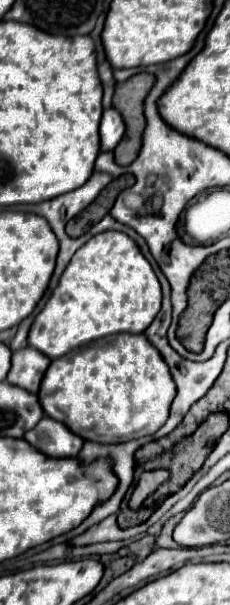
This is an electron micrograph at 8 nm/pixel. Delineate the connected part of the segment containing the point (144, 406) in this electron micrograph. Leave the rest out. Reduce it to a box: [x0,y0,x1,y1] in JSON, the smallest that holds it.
[38,332,176,444]

